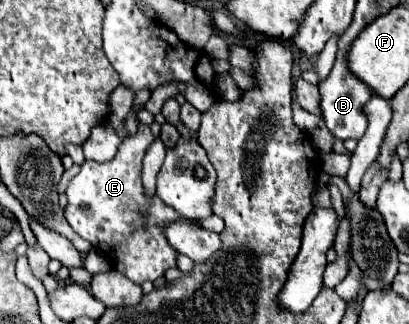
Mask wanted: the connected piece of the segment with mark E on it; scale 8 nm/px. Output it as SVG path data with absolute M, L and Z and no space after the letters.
M140 124L136 136L124 138L114 160L104 164L90 160L84 162L80 172L68 182L66 188L68 206L64 210L64 216L68 224L78 236L88 240L94 248L102 250L110 258L114 270L136 284L142 284L146 280L154 282L156 278L164 276L168 268L176 266L176 250L164 238L162 226L172 220L180 220L182 216L170 206L162 204L162 200L158 200L156 196L146 198L140 180L142 160L154 140L156 136L152 134L150 126Z

